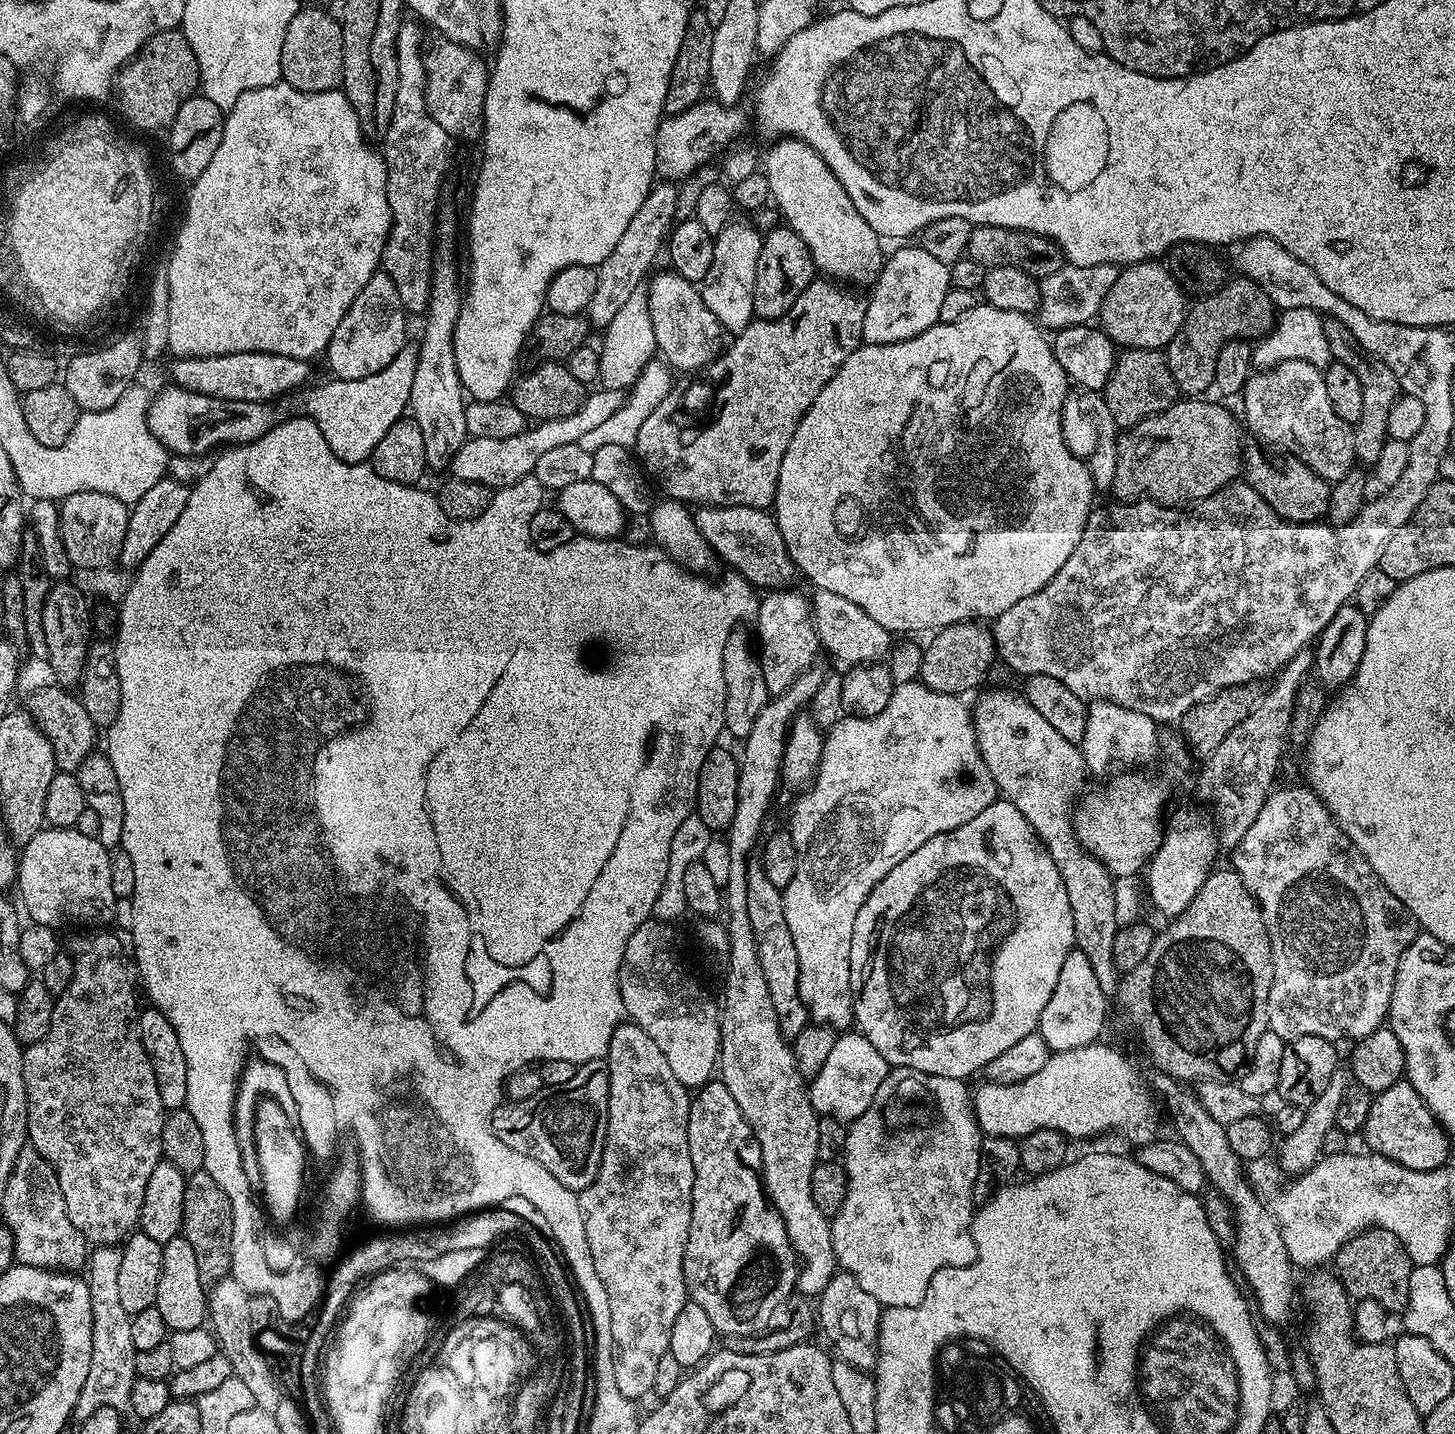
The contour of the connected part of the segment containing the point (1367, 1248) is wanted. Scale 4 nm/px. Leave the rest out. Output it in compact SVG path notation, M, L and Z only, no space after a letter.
M1365 1228L1357 1236L1352 1236L1336 1251L1334 1257L1334 1271L1349 1297L1356 1300L1374 1298L1374 1302L1381 1304L1390 1314L1405 1311L1413 1267L1412 1259L1406 1254L1402 1242L1398 1242L1390 1230L1381 1228Z

